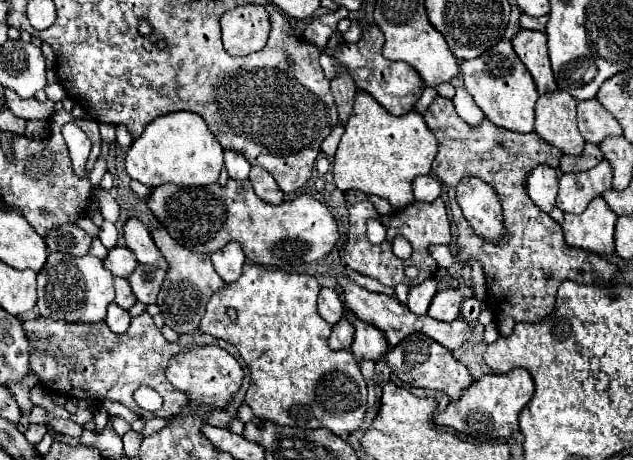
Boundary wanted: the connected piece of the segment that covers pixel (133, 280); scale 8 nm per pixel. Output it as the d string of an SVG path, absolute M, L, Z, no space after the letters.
M139 264L135 272L129 276L133 294L143 304L157 304L157 294L163 280L165 280L165 270L147 264Z

